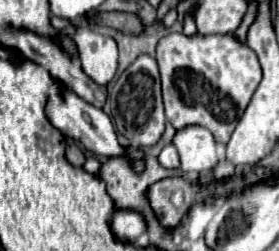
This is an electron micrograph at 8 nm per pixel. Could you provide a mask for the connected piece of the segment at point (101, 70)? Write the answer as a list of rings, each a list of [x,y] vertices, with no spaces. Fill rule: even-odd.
[[[81,26],[75,34],[81,66],[99,86],[107,86],[117,74],[117,44],[111,36]]]

